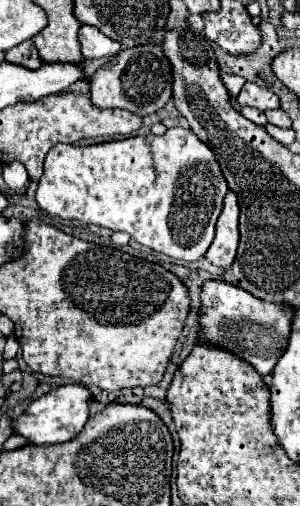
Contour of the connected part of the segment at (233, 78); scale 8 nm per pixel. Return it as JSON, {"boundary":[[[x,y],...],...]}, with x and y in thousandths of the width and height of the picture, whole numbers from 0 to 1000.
{"boundary":[[[747,148],[740,160],[747,160],[747,168],[753,168],[753,176],[767,180],[773,192],[787,192],[787,188],[800,184],[807,168],[820,164],[820,156],[807,156],[807,152],[793,152],[793,148]]]}

